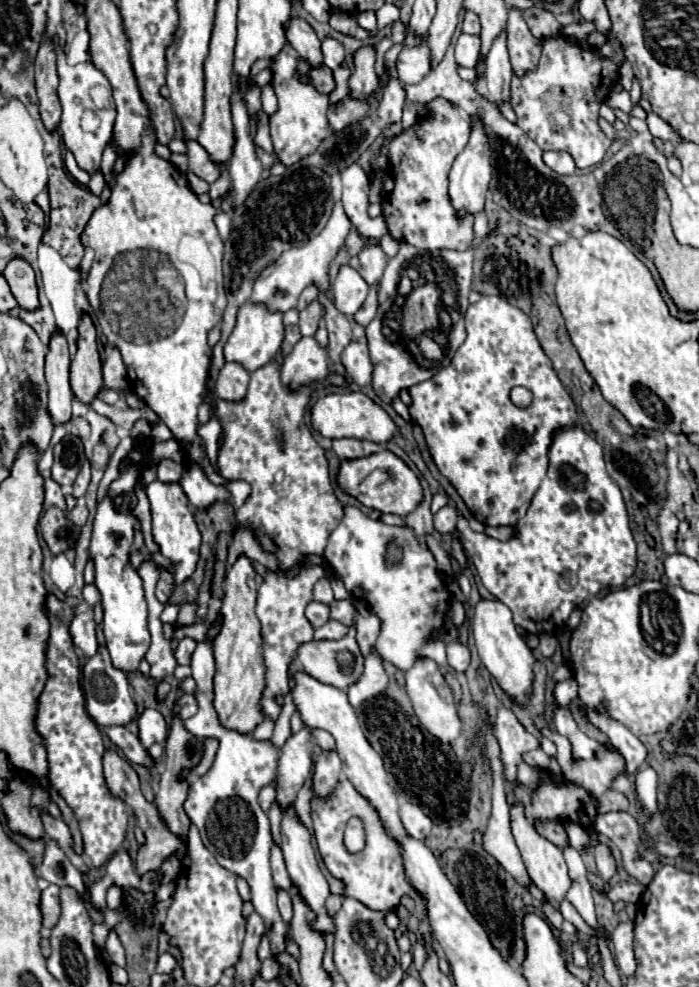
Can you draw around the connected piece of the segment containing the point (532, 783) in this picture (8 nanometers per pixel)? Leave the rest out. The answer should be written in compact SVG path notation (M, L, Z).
M520 763L520 765L518 765L518 779L520 779L524 785L528 785L528 787L532 789L532 787L536 787L536 785L538 785L540 775L538 775L530 765Z

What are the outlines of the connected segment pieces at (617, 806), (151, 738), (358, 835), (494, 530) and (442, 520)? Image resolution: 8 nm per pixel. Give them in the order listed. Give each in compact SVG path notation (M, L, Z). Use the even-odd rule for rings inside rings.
M606 791L602 801L600 801L600 813L608 813L608 811L628 811L630 803L628 799L622 795L622 793L616 793L616 791Z
M144 709L138 717L138 729L140 729L140 743L148 749L152 743L166 743L168 737L168 725L160 711L156 709Z
M364 823L362 825L346 825L346 833L344 833L344 845L350 853L358 853L360 849L364 849Z
M486 527L486 535L498 541L508 541L512 537L514 529L512 527Z
M442 507L436 515L434 515L434 527L440 535L452 533L456 529L456 509L452 507Z

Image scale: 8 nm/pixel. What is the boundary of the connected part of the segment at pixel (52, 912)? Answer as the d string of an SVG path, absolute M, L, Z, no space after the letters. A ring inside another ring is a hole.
M48 885L42 891L42 899L40 899L40 909L42 909L42 925L48 929L56 927L56 921L60 919L60 887L56 885Z

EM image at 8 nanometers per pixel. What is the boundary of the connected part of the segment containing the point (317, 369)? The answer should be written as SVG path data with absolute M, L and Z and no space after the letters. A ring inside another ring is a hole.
M302 337L294 351L284 357L282 363L282 385L286 391L322 381L328 375L328 351L322 349L314 337Z

